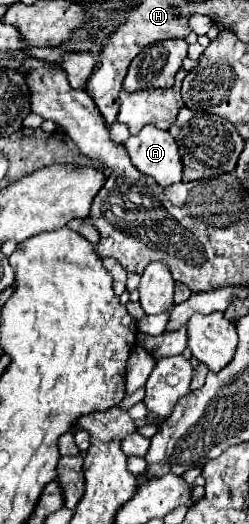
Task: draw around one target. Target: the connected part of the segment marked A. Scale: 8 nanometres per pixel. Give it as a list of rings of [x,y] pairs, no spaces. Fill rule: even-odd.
[[[145,126],[137,136],[131,136],[125,142],[133,166],[151,176],[159,186],[167,188],[175,182],[181,182],[181,154],[179,146],[167,130],[157,126]]]

